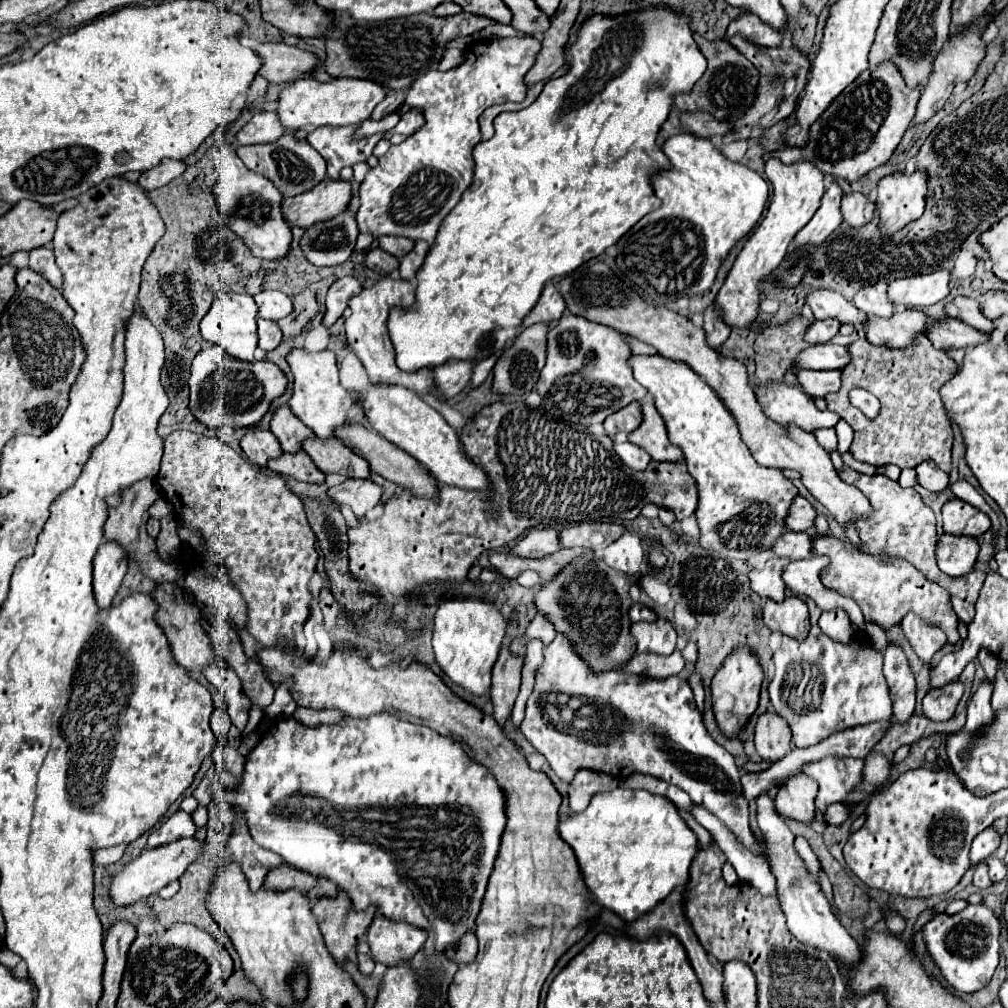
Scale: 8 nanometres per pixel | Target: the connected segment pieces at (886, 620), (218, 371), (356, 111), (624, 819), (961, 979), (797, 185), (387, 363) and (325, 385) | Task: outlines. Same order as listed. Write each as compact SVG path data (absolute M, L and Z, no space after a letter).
M813 535L811 549L813 555L829 557L829 565L821 571L821 581L825 583L825 587L853 597L859 603L865 621L875 623L883 629L891 629L899 625L909 611L913 611L927 623L941 627L947 633L951 645L959 643L961 637L957 633L957 615L951 607L949 593L937 583L927 581L923 573L919 573L905 559L883 561L879 555L869 555L869 551L865 549L855 549L855 547L847 549L845 541L833 535Z
M205 343L191 363L191 403L193 417L207 427L253 427L269 409L269 403L283 395L287 379L283 371L269 361L239 361L227 355L223 347Z
M305 75L281 89L277 97L277 115L283 127L287 129L321 127L321 125L351 125L351 123L365 121L371 115L377 101L381 101L387 93L389 93L387 87L373 81L337 77L329 83L319 83L311 79L309 75Z
M613 789L601 791L591 797L591 803L581 813L571 813L567 821L559 823L561 839L575 851L581 867L585 887L591 891L593 901L617 913L623 921L633 921L651 911L663 901L677 885L685 885L689 879L689 867L697 853L697 837L677 815L677 809L665 797L651 795L647 791Z
M983 903L967 905L955 915L941 913L923 927L923 935L931 957L939 965L947 983L961 993L975 993L991 981L995 967L999 965L999 933L1001 921L995 917L993 909L989 909Z
M769 157L769 161L765 163L765 173L773 183L769 209L759 225L751 231L747 243L733 263L733 269L729 271L727 281L723 283L715 299L715 303L723 309L723 319L729 327L745 329L755 321L759 311L759 285L779 267L787 253L787 245L793 241L797 231L807 225L825 195L823 173L809 161L783 165L777 157Z
M381 275L381 279L373 287L363 289L359 295L349 299L351 315L345 317L345 329L347 329L347 343L361 359L361 363L367 369L369 379L373 383L397 383L397 385L403 385L403 387L415 391L417 395L425 397L427 391L431 391L431 383L433 383L431 369L421 369L415 373L401 371L395 365L395 351L391 347L391 339L387 333L389 309L395 305L409 307L415 301L415 285L417 285L415 281L407 281L401 277L393 277L393 275Z
M293 349L287 353L287 363L293 373L293 395L289 399L291 411L313 429L319 439L329 439L335 435L335 427L347 421L347 411L353 399L339 383L339 369L335 363L335 353L325 349L319 353L305 353L303 349Z

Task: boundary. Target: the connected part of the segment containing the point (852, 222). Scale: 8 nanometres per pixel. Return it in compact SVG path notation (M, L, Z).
M847 193L841 201L841 213L849 227L861 227L869 223L875 215L875 201L871 201L865 193Z

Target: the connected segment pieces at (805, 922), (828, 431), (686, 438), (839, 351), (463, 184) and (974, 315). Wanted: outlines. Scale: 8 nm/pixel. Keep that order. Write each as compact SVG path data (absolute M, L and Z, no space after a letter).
M763 791L763 795L757 797L757 823L761 829L761 841L765 845L765 859L767 859L769 869L777 881L777 897L779 897L781 911L785 913L789 931L801 943L827 951L829 955L839 959L845 967L853 967L855 963L859 963L861 949L859 949L857 941L847 933L847 929L831 913L829 901L825 899L817 879L811 877L807 867L803 867L803 861L799 859L799 855L793 849L795 835L787 827L785 819L779 817L775 803L771 801L771 797L765 791Z
M822 428L819 431L813 431L813 435L817 437L819 445L827 451L835 451L837 449L837 435L835 435L835 428Z
M633 355L629 361L633 377L653 395L671 443L683 449L689 463L687 469L697 481L699 507L695 517L701 531L701 547L733 559L749 559L757 549L767 551L787 531L783 519L797 497L797 487L783 477L781 469L761 467L753 459L741 441L733 415L693 369L661 355Z
M813 345L799 351L793 359L793 369L843 369L849 363L847 347L843 345Z
M509 37L509 39L485 39L471 47L465 61L449 71L429 71L419 77L407 91L407 105L423 109L425 125L407 137L403 143L393 145L383 157L379 157L377 167L369 169L365 175L359 195L361 207L359 215L359 231L371 233L375 239L381 235L399 235L407 239L423 239L433 245L437 229L447 213L459 203L463 191L471 185L473 179L473 147L481 141L479 133L479 115L483 109L505 103L505 101L523 101L525 99L525 75L533 67L535 57L539 53L541 41L533 37Z
M955 297L951 303L945 305L945 313L953 319L965 321L967 325L975 327L981 333L989 333L993 327L993 323L981 313L979 303L975 299L969 299L969 297Z

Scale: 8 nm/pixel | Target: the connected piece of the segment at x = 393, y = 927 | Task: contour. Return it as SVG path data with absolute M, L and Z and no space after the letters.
M375 915L369 925L367 941L375 961L383 965L397 965L411 959L425 943L427 933L409 923L395 923L383 915Z

